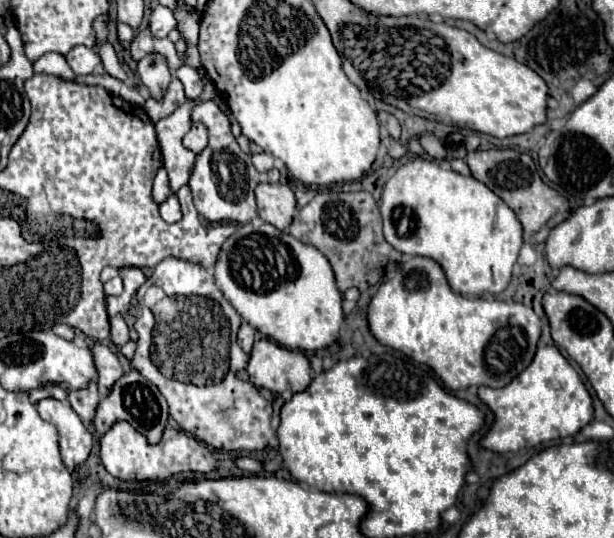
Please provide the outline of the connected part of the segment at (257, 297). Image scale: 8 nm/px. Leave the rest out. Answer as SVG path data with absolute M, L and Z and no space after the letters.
M251 224L239 226L221 246L215 282L239 316L279 346L317 352L339 338L345 314L333 268L319 250L301 244L289 232L281 232L271 224L259 228Z

